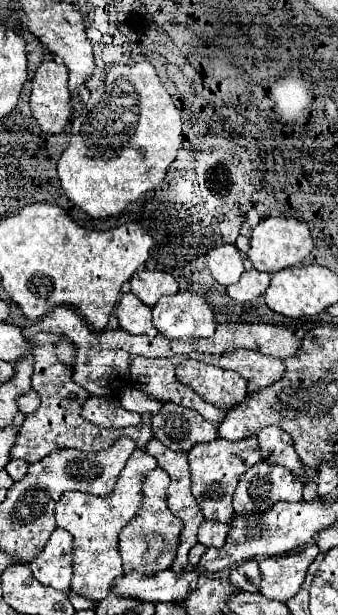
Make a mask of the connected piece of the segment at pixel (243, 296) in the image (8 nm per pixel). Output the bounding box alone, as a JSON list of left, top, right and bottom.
[227,270,271,302]

